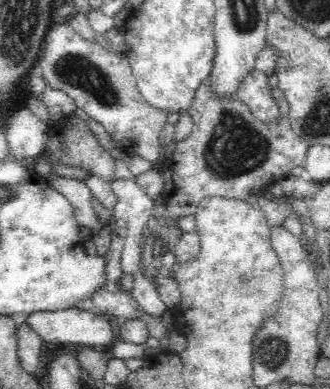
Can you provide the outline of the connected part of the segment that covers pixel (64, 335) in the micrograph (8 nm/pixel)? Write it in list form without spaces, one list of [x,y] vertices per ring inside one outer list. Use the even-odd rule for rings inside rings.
[[[74,308],[33,313],[25,318],[39,339],[49,343],[74,343],[108,350],[114,342],[109,316]]]

